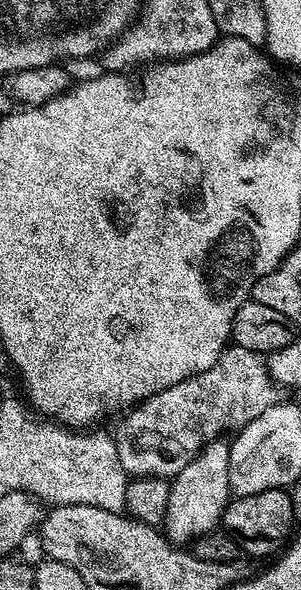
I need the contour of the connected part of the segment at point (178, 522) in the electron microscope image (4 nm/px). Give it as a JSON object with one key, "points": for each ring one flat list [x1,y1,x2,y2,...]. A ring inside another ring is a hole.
{"points":[[225,439,211,440,192,463,184,466,170,484,166,503,164,535,178,546,189,545,199,538,213,533,222,523,222,515,232,499,230,490,230,444]]}

